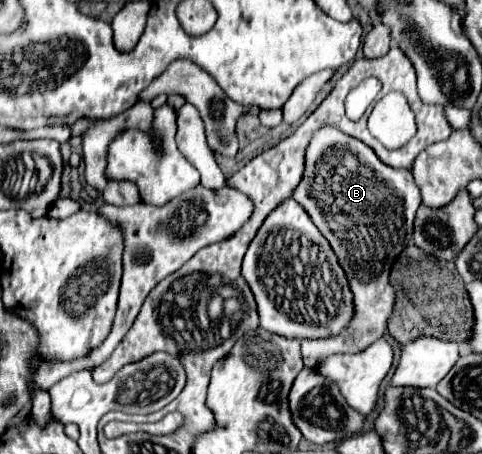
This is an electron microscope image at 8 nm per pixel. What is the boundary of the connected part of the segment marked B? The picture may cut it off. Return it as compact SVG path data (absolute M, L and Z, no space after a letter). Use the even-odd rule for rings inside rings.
M323 127L305 149L305 171L293 191L293 199L331 243L349 279L355 307L351 323L339 335L301 341L303 363L313 367L325 355L359 353L387 331L387 319L395 301L389 271L395 257L413 241L413 217L421 195L409 169L389 167L363 141L335 127Z

